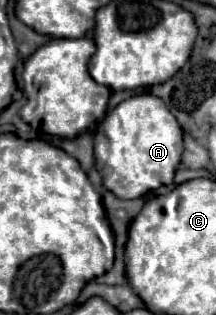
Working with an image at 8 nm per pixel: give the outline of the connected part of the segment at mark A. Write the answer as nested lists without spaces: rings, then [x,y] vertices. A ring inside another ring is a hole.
[[[151,93],[121,101],[107,112],[94,134],[95,167],[103,177],[103,185],[119,199],[137,199],[159,185],[171,185],[181,153],[183,131],[165,103]]]

